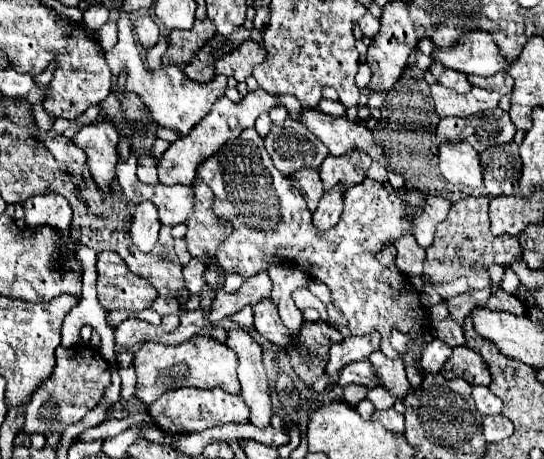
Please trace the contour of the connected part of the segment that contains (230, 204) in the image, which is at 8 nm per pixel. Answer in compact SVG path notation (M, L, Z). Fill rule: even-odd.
M253 127L227 141L213 157L207 157L199 165L197 175L213 191L215 215L231 223L233 229L215 255L225 273L241 273L247 279L259 271L267 271L271 265L291 263L331 289L333 305L343 311L353 335L381 333L381 353L385 357L399 357L389 343L391 329L411 335L421 347L425 345L423 333L429 329L429 319L427 309L419 303L421 293L399 269L383 267L375 259L375 253L383 245L393 245L401 235L411 233L411 215L405 215L405 203L421 213L425 193L399 195L389 187L365 179L347 189L339 223L327 233L315 233L303 195L289 183L287 175L275 169L263 139Z

